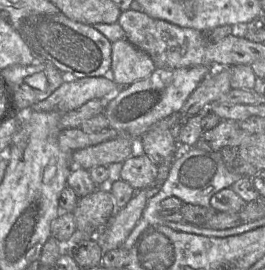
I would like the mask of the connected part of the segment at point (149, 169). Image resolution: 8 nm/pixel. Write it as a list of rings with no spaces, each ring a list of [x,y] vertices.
[[[136,151],[124,161],[121,179],[136,191],[150,186],[158,175],[158,165],[144,152]]]

